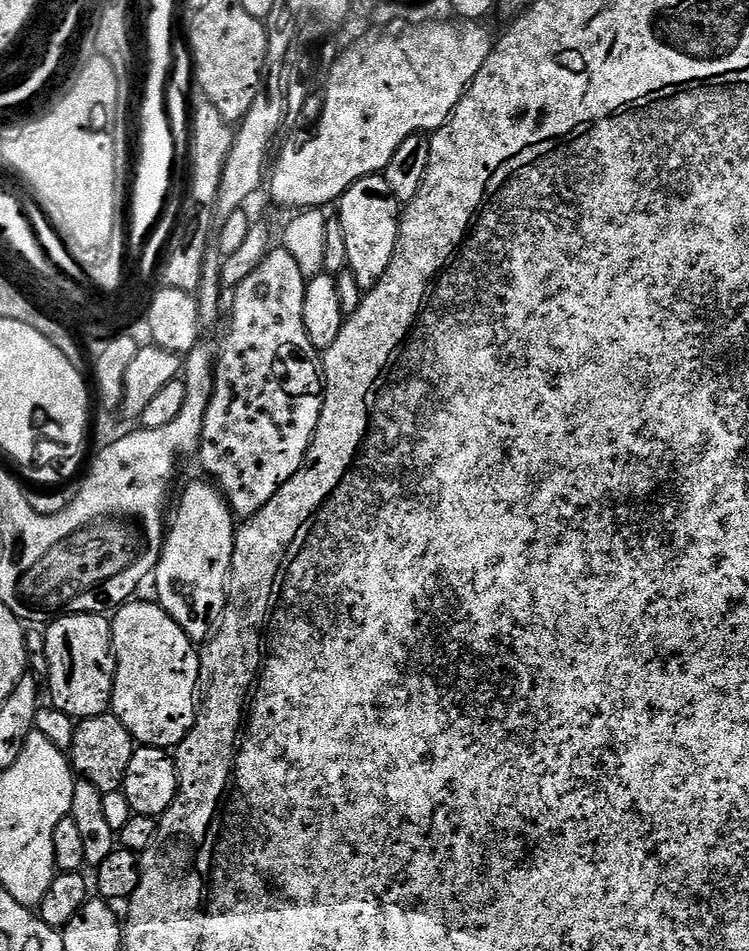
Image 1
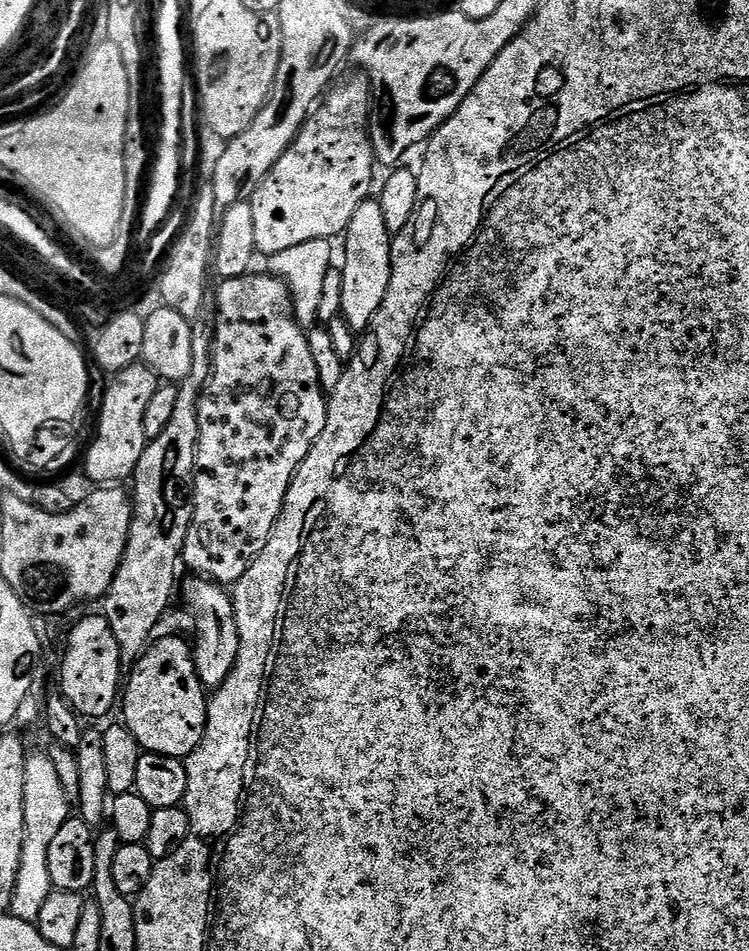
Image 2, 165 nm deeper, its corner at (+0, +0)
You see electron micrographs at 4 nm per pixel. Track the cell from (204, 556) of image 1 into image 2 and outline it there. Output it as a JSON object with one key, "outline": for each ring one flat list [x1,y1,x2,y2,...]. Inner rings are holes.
{"outline":[[188,578,192,580,183,581,184,604,188,607,188,612,192,615,192,624,196,627,196,644,194,640,194,655,196,658,196,669,198,678,204,683,205,689,215,690,230,678,230,674,236,669,236,659,240,649,240,639,238,638,238,626,236,625,236,615,232,605,231,595,221,585,214,584,210,580,203,578]]}

